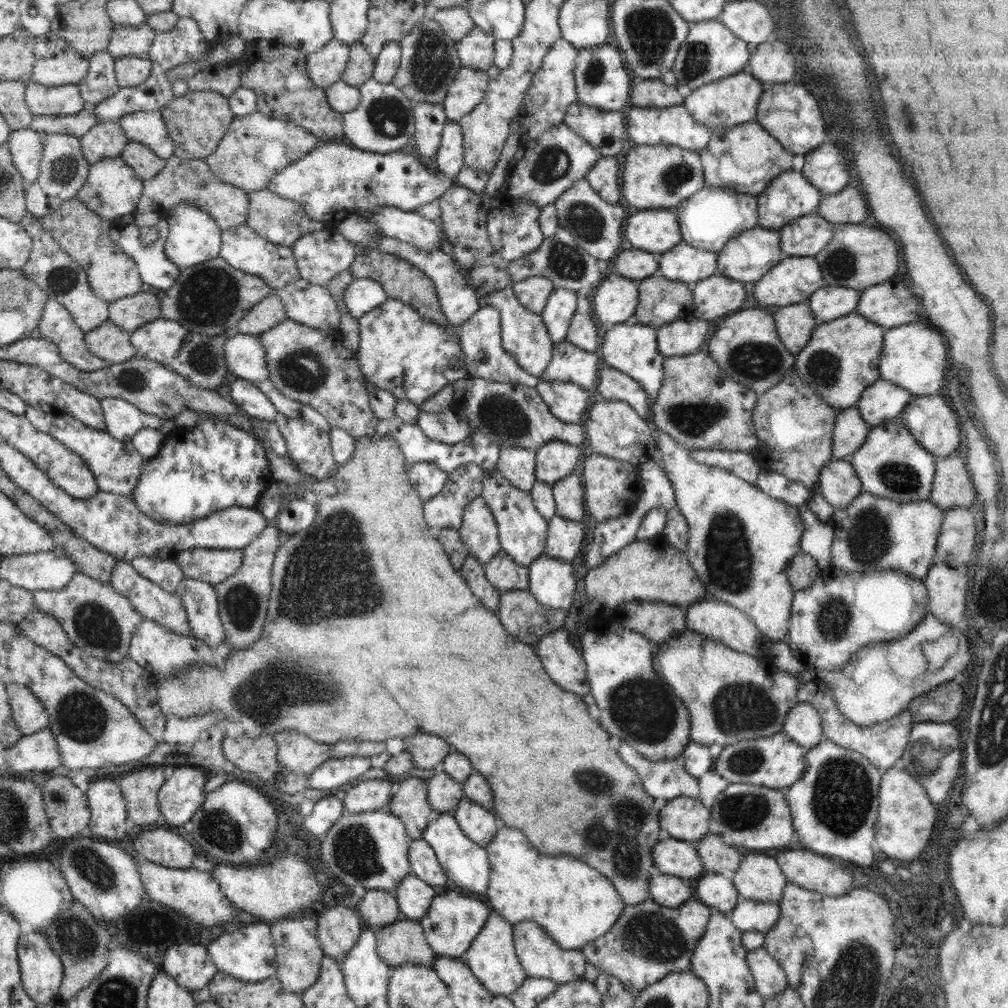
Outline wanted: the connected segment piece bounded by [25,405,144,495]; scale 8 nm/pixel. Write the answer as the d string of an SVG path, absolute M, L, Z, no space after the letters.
M27 405L25 417L39 432L50 434L68 450L75 452L86 462L86 466L93 472L96 482L102 491L109 493L132 495L138 486L138 478L142 474L143 456L133 448L131 442L119 442L105 431L98 431L86 426L73 416L47 413L36 407Z

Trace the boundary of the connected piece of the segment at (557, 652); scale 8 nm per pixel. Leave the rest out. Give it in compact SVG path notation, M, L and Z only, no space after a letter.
M557 629L544 634L535 646L544 670L558 686L578 696L590 692L586 661L576 646L570 643L570 636L566 632Z

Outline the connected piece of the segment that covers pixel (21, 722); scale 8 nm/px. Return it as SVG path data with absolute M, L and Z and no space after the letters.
M6 684L8 702L11 708L11 717L22 735L34 734L49 728L50 718L42 703L20 684Z

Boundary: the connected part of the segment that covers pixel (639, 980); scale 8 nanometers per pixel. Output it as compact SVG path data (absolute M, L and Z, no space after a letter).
M648 898L648 900L644 900L636 906L625 905L620 918L608 930L608 933L589 942L581 951L585 960L599 971L604 971L619 978L622 982L626 982L628 986L636 988L636 990L644 990L648 984L658 982L666 974L690 971L691 958L696 943L700 938L703 938L710 915L714 911L710 906L690 902L690 899L676 908L668 908L656 904L654 900Z

